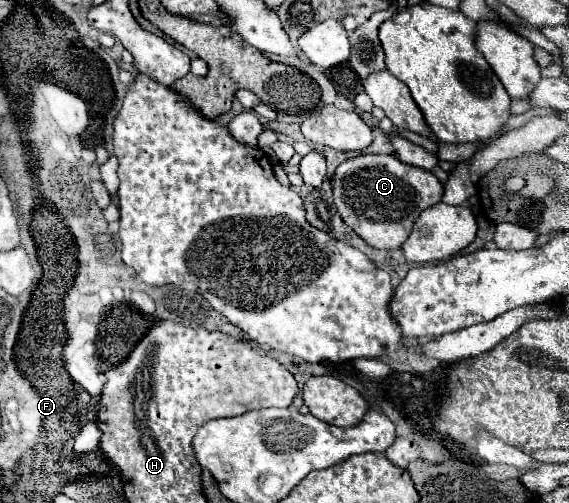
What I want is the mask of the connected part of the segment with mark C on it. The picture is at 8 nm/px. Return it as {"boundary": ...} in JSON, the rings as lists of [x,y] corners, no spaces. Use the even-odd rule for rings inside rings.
{"boundary":[[[364,154],[342,162],[332,178],[332,190],[342,220],[362,240],[382,250],[400,248],[410,236],[420,212],[438,204],[444,194],[444,186],[432,172],[408,166],[394,154]]]}

